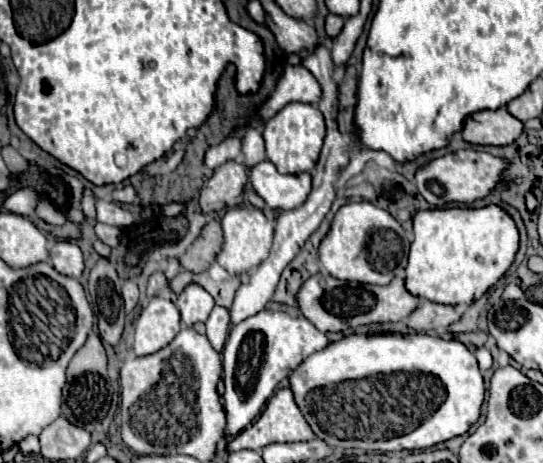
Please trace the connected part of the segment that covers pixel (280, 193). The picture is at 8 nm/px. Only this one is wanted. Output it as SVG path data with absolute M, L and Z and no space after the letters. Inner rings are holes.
M262 161L252 167L250 181L256 193L272 209L296 209L310 195L312 175L282 175L270 161Z

